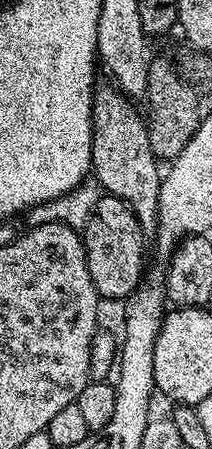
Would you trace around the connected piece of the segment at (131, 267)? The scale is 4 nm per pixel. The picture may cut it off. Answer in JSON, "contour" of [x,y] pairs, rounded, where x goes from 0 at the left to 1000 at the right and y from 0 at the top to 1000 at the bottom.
{"contour":[[[472,437],[448,450],[429,481],[410,488],[410,499],[382,512],[382,526],[410,570],[420,621],[467,650],[472,664],[613,661],[684,615],[684,588],[675,590],[684,521],[618,463],[547,439]]]}

